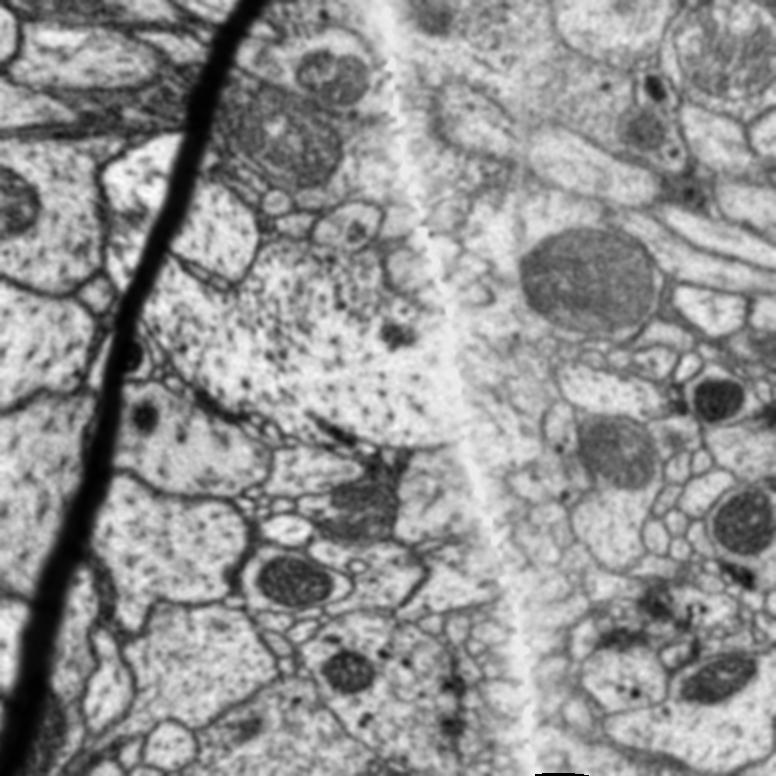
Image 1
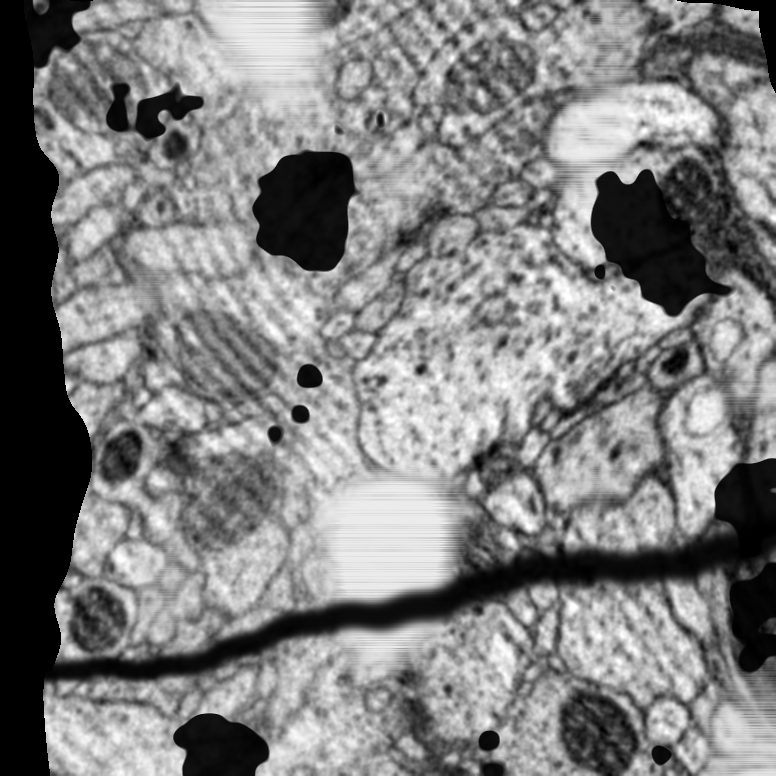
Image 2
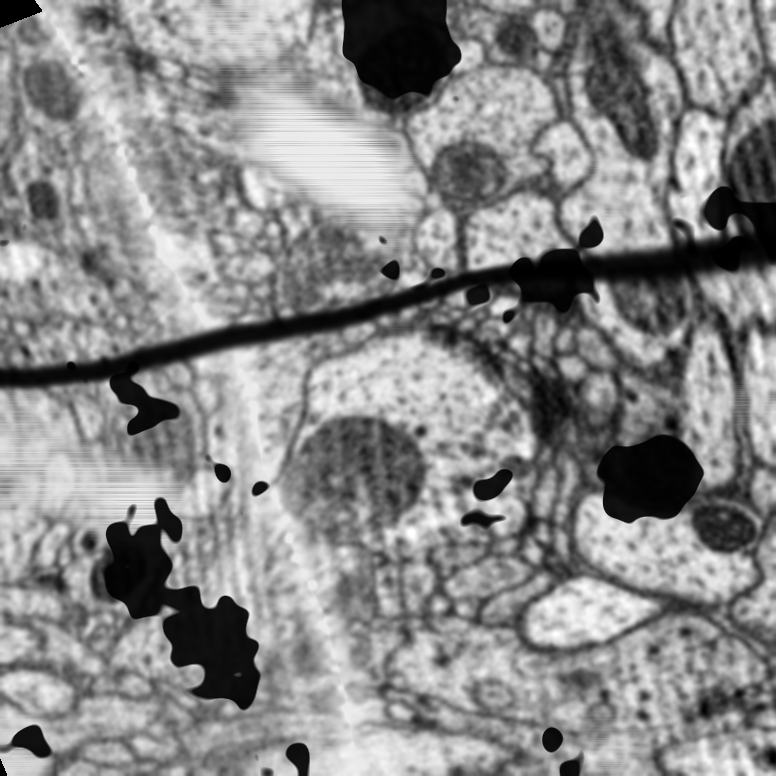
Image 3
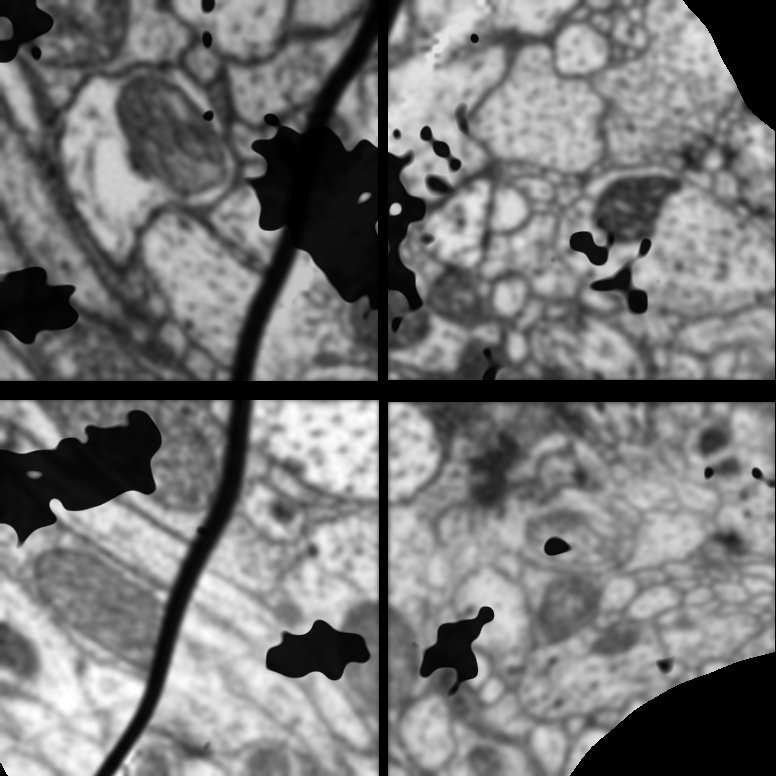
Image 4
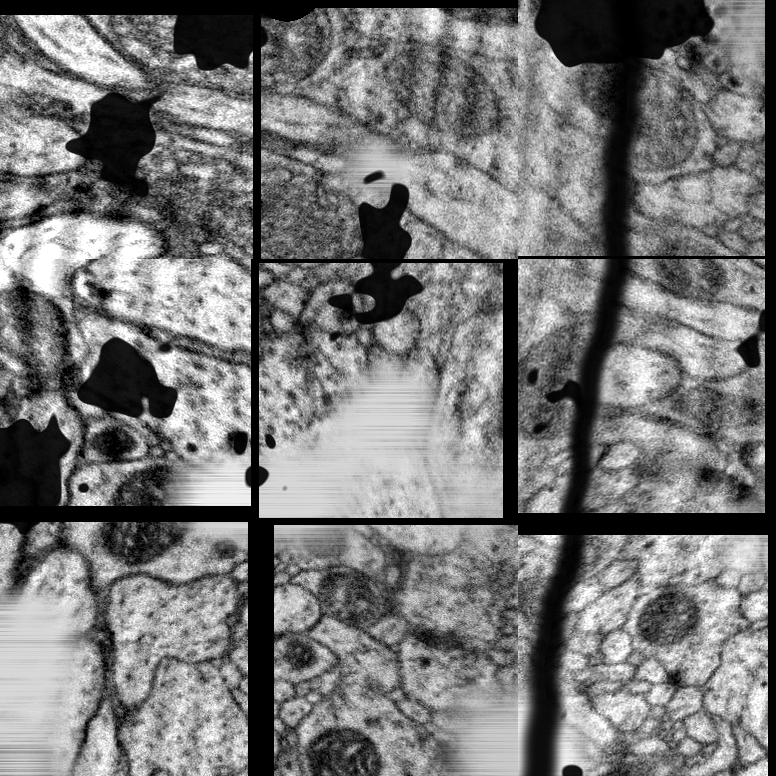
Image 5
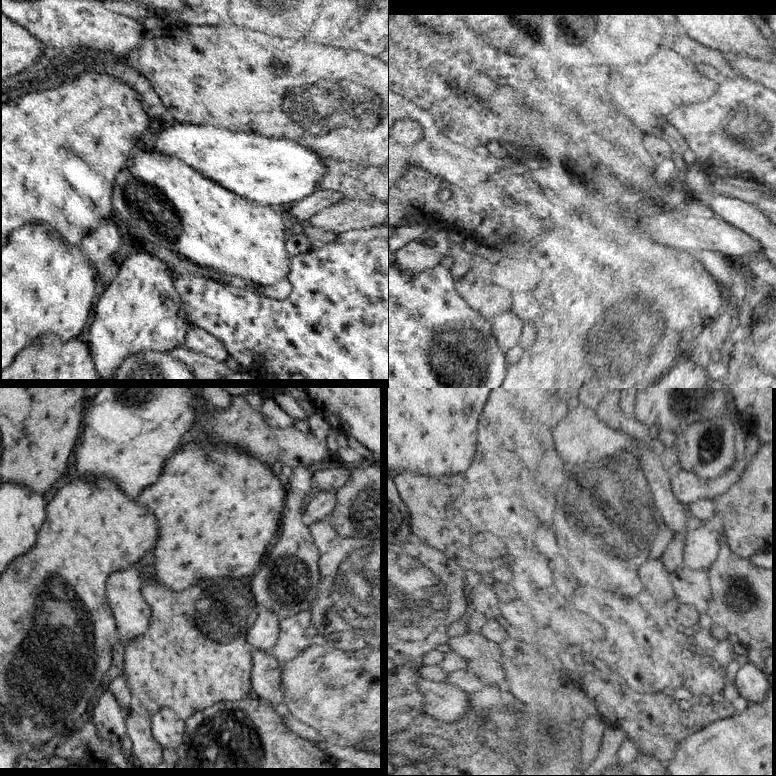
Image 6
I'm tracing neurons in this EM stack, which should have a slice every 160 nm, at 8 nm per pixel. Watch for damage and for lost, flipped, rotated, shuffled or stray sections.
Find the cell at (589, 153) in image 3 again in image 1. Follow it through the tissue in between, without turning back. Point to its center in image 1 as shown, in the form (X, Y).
(109, 690)

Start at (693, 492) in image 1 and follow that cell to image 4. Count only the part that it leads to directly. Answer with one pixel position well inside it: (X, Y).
(659, 599)

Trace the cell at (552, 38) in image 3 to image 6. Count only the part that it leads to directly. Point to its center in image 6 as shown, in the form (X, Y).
(108, 719)

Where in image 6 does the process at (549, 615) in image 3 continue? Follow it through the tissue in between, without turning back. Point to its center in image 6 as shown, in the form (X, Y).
(266, 170)

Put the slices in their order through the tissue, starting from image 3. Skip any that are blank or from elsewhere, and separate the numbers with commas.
3, 6, 2, 1, 5, 4

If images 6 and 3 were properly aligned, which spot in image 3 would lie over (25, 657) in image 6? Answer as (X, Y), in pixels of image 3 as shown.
(632, 23)

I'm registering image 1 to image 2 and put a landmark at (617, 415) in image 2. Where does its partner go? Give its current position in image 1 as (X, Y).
(184, 407)

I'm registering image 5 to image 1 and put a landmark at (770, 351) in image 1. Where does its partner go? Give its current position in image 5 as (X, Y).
(733, 409)

